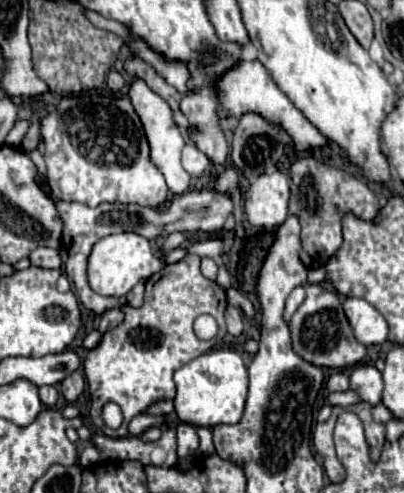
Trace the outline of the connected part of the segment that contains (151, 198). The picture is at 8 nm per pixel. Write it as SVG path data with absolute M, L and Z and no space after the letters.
M92 94L80 98L62 98L56 110L44 116L40 122L42 122L42 142L37 149L42 152L46 160L48 182L56 198L66 202L82 202L88 204L90 208L96 208L102 202L140 204L154 208L170 198L162 172L150 160L150 148L144 128L126 94L122 96Z

